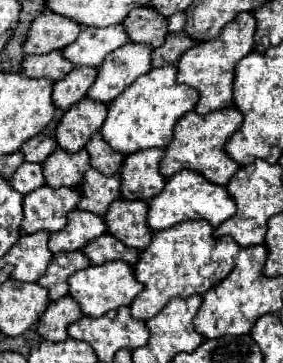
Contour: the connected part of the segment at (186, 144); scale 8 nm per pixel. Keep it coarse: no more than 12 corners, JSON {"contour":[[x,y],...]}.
{"contour":[[235,108],[183,114],[159,172],[195,170],[225,186],[239,168],[225,142]]}

